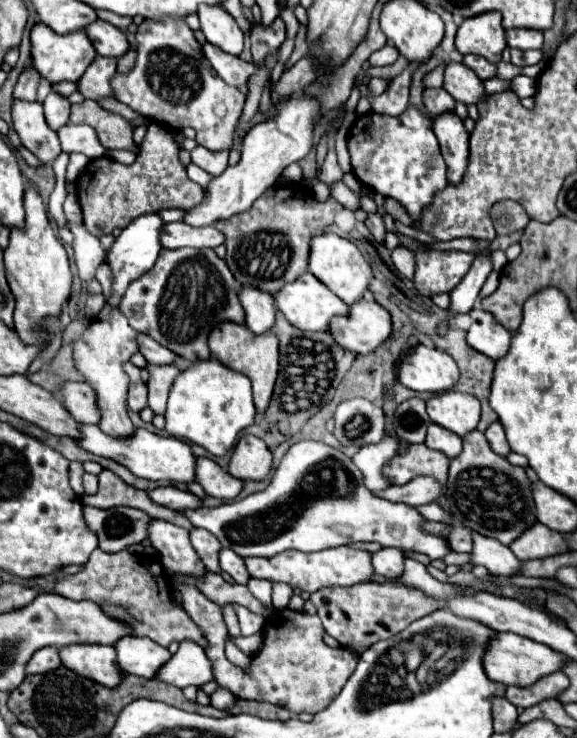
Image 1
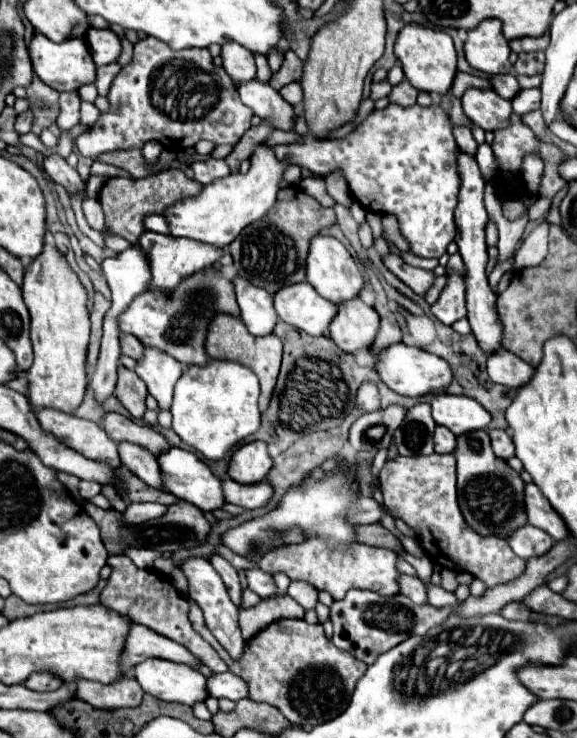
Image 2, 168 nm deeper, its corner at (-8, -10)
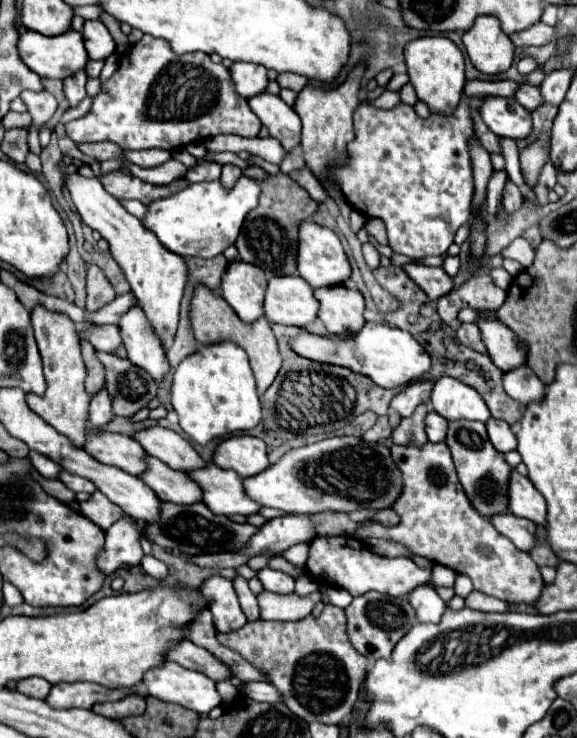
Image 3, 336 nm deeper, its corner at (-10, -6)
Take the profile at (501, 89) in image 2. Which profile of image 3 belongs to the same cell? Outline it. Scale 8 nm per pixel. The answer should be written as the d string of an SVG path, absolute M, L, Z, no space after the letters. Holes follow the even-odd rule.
M522 83L522 85L516 89L514 99L516 99L520 105L524 105L528 111L536 109L538 105L542 105L542 97L540 97L538 87L534 87L534 85L530 85L530 83Z

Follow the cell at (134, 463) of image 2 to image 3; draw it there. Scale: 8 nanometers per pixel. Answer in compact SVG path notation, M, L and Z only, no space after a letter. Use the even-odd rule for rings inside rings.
M146 455L146 471L140 475L140 479L152 487L160 501L172 501L178 505L202 501L200 487L188 475L170 469L166 463L150 455Z

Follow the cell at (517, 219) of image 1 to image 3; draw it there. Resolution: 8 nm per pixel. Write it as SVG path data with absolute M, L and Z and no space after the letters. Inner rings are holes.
M508 179L506 187L504 187L504 209L506 213L516 213L524 203L524 195L522 191Z

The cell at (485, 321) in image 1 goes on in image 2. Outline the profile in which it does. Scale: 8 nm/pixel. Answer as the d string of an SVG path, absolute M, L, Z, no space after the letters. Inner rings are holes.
M502 349L494 355L488 355L488 375L494 383L506 385L516 391L532 379L534 367L524 363L520 357L512 355L510 351Z

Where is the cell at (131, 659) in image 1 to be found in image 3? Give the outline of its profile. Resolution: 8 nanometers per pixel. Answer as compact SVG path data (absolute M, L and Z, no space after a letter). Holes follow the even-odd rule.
M166 661L152 667L152 671L146 671L142 683L148 695L168 703L178 703L200 715L206 715L212 707L220 705L216 683L204 673L184 669L178 663Z

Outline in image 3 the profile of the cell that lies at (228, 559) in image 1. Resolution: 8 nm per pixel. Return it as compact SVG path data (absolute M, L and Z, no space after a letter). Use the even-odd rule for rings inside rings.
M260 569L258 575L260 583L264 585L266 591L272 591L272 593L292 593L294 591L294 577L282 573L282 571L274 571L274 569Z

